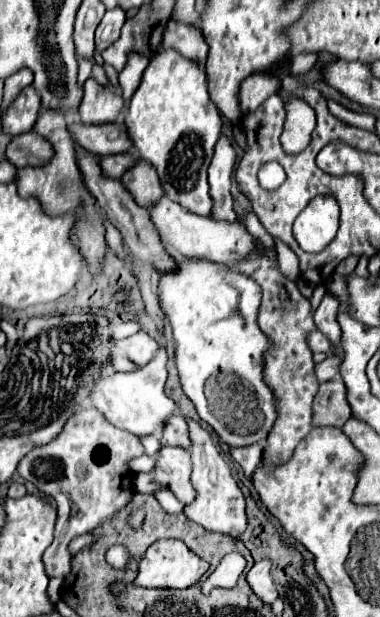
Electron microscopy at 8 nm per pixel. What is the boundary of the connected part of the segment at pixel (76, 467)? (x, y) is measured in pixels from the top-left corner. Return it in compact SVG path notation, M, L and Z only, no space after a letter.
M84 409L68 419L64 431L60 431L60 435L52 439L52 443L32 449L18 463L18 475L24 481L36 483L36 487L48 497L54 497L58 505L54 541L44 555L48 577L66 577L70 571L68 543L74 537L92 531L98 523L112 517L130 501L132 479L126 471L126 463L142 453L144 447L136 435L110 425L96 409Z

